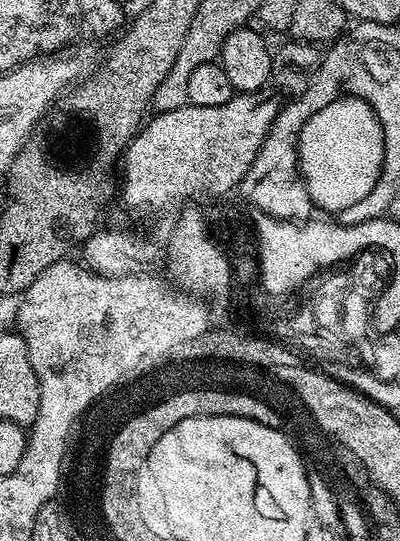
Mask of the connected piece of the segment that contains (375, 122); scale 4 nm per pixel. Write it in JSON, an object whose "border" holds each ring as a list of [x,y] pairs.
{"border":[[[343,95],[334,101],[328,103],[328,107],[320,107],[320,111],[316,111],[316,115],[312,115],[312,119],[308,119],[308,123],[304,123],[304,127],[298,132],[298,170],[302,172],[302,182],[306,184],[306,190],[310,196],[311,206],[315,210],[323,209],[326,213],[346,213],[349,209],[357,207],[361,201],[366,201],[370,196],[375,196],[376,190],[379,188],[382,180],[382,164],[384,163],[384,131],[380,127],[380,119],[372,111],[372,107],[364,99],[359,97],[351,97]]]}

